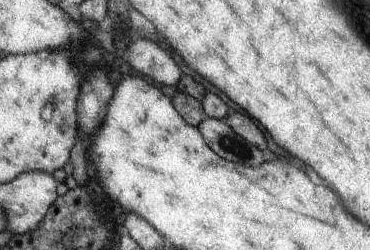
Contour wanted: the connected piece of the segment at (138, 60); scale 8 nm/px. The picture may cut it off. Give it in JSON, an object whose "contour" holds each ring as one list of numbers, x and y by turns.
{"contour":[[134,37,129,43,129,63,135,72,151,77,155,83,176,86,181,79,181,69,171,55,157,43]]}

